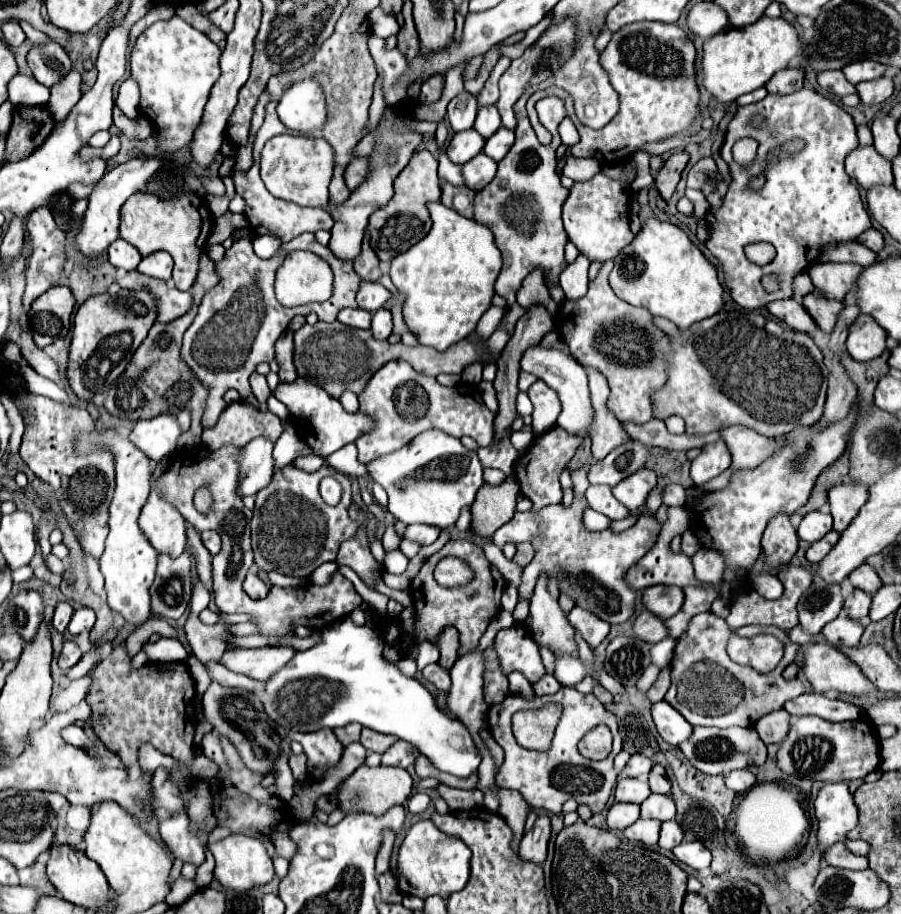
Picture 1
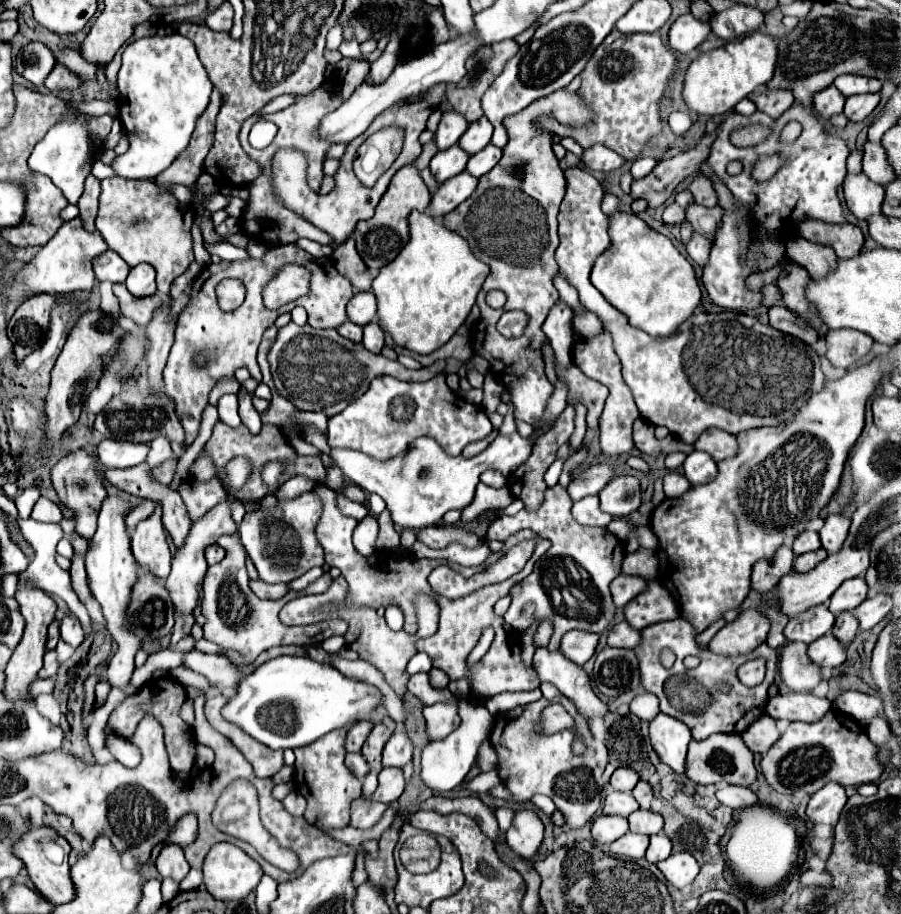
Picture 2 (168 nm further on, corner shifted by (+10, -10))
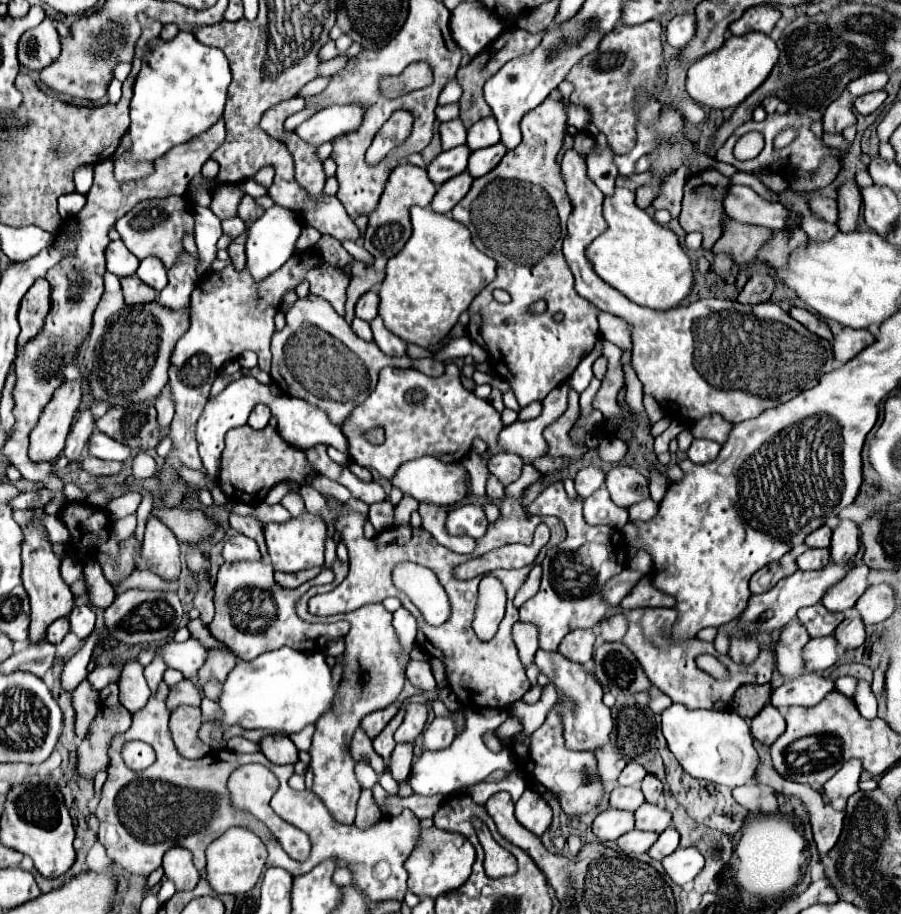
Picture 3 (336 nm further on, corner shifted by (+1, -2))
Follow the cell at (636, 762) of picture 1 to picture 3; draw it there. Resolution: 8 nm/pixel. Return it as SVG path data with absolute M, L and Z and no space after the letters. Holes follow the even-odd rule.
M631 761L631 763L627 763L627 767L621 771L621 775L619 775L619 785L631 785L631 786L619 786L619 787L637 787L637 789L641 789L641 782L643 781L643 777L647 775L647 771L639 765L639 763L635 763L635 761Z

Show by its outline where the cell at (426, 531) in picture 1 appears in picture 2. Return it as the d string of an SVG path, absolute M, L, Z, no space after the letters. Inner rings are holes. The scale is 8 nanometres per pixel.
M450 525L426 527L426 529L422 529L422 531L416 533L416 539L418 539L420 543L432 547L432 549L444 549L444 547L450 545L452 541L458 541L458 543L462 543L462 545L466 545L466 547L476 547L476 545L482 543L476 535L464 531L462 527L450 527Z

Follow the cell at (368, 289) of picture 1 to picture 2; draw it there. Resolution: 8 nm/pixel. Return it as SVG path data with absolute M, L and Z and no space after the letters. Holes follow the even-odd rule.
M412 211L410 241L400 255L380 269L372 283L372 291L354 293L346 311L348 319L366 325L377 314L384 329L392 335L394 343L418 353L430 355L450 341L450 337L464 325L476 295L488 275L488 265L472 255L470 245L454 231L446 229L434 217Z

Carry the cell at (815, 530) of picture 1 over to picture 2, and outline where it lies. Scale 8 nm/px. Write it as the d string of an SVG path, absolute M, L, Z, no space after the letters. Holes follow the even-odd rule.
M802 531L802 533L794 539L792 549L794 549L796 555L802 555L802 553L808 553L808 551L820 549L820 537L818 537L818 533L816 533L816 531Z

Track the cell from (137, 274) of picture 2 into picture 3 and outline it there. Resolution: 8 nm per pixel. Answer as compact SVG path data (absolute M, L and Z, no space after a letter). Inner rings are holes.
M157 257L143 259L137 269L137 275L143 283L153 287L155 291L161 291L167 285L167 269L163 267L163 263Z

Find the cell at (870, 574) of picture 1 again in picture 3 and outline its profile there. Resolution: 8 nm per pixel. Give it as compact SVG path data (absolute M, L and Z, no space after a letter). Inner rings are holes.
M867 565L851 569L851 575L847 575L847 579L841 579L839 583L835 583L833 591L827 591L827 595L823 595L823 605L829 611L851 609L867 589L867 573L869 573Z

